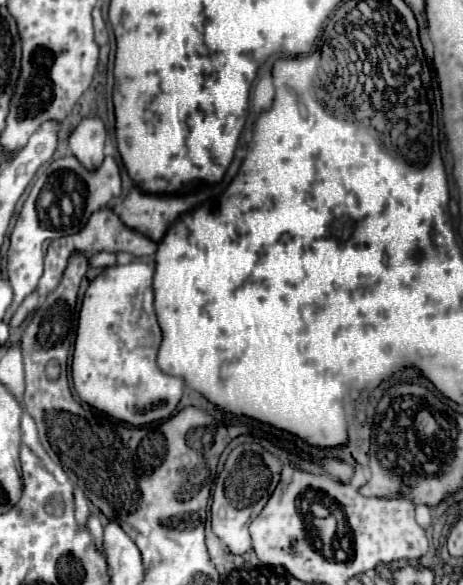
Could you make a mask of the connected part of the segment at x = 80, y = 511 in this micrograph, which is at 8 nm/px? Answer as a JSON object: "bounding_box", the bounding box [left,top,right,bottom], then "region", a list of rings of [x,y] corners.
{"bounding_box":[73,487,89,525],"region":[[[75,487],[73,493],[75,493],[75,517],[77,517],[79,525],[87,525],[87,519],[89,519],[89,503],[87,503],[87,499],[85,499],[85,495],[83,495],[81,489]]]}

